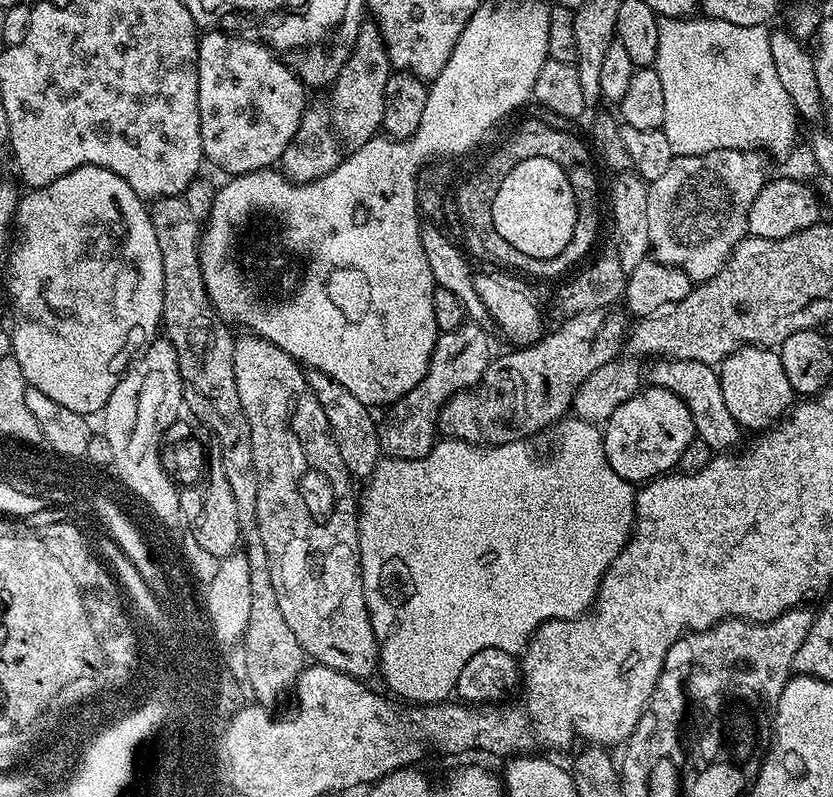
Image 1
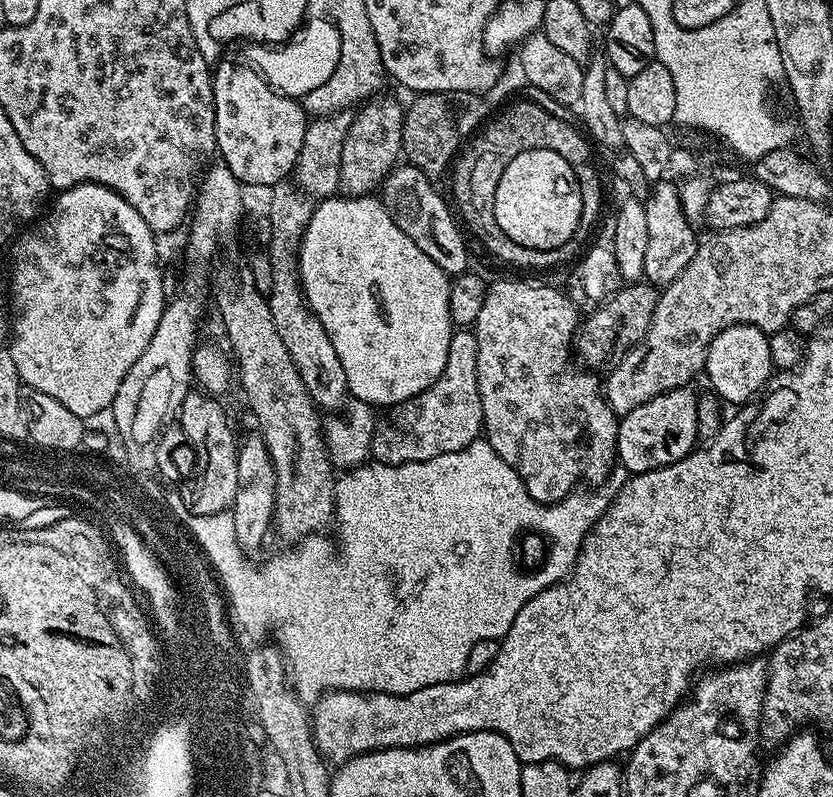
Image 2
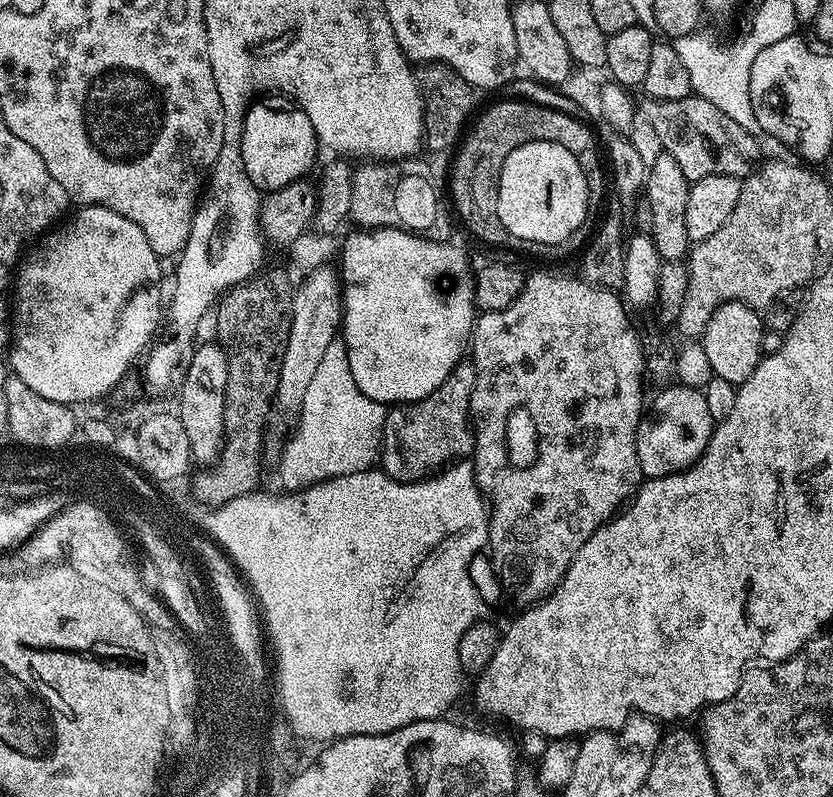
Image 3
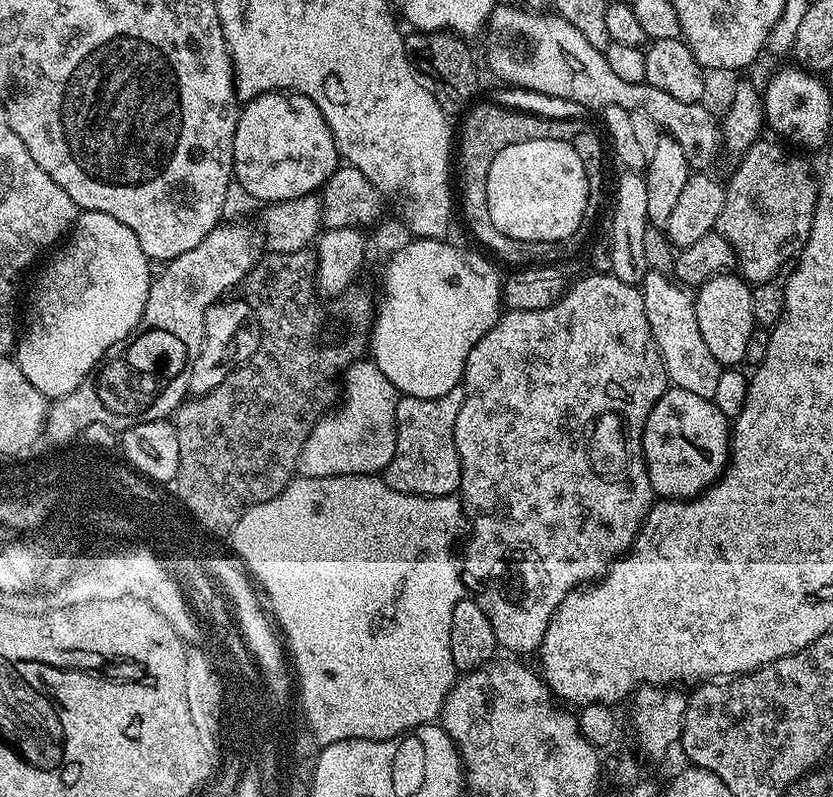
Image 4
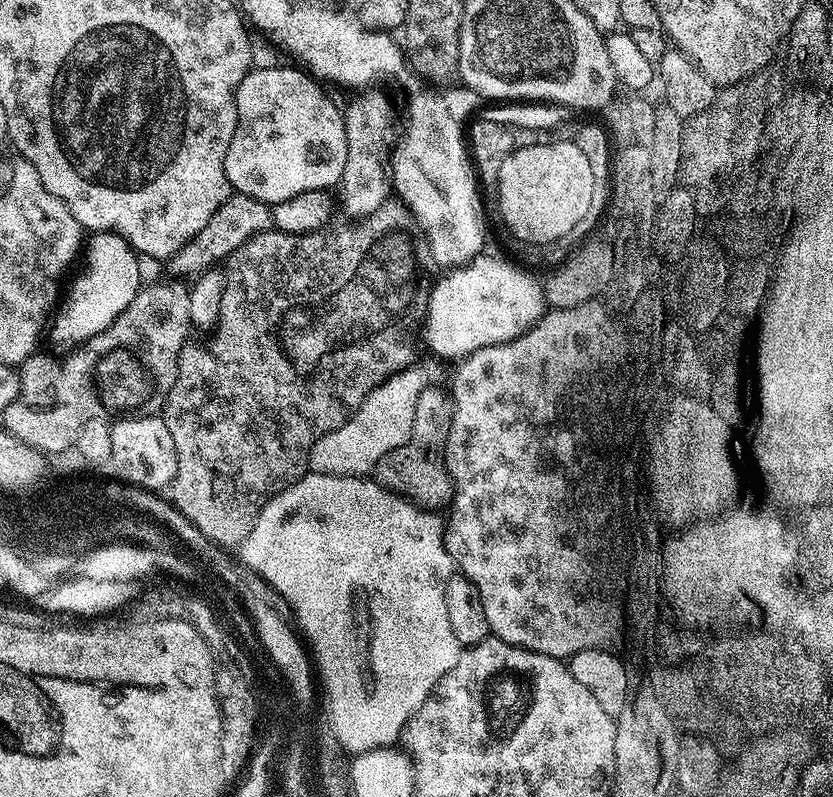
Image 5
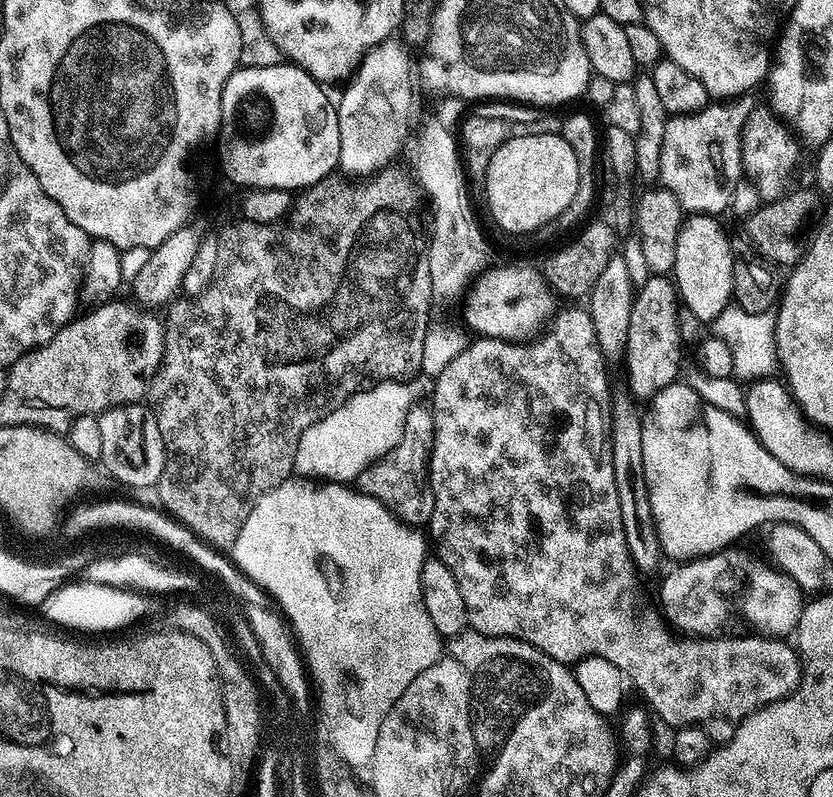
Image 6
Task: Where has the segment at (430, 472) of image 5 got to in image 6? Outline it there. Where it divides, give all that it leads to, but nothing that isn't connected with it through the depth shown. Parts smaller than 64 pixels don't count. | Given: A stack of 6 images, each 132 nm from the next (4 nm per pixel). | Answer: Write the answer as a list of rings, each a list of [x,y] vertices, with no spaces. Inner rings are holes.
[[[413,404],[408,412],[398,446],[394,446],[394,450],[362,470],[362,474],[358,474],[354,481],[356,491],[382,502],[382,506],[389,508],[402,523],[413,526],[427,525],[434,514],[434,494],[428,480],[428,462],[432,459],[434,446],[434,418],[431,411],[425,405],[423,408],[422,404]]]

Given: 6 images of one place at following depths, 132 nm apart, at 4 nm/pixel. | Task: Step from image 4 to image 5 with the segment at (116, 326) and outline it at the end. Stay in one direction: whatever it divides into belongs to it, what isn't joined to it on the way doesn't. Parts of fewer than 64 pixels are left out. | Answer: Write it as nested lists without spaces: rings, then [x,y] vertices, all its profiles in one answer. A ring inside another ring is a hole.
[[[98,232],[91,238],[93,240],[89,244],[87,241],[83,253],[84,269],[73,278],[68,297],[66,292],[50,320],[52,340],[56,344],[79,346],[91,336],[106,331],[126,306],[134,301],[136,292],[142,287],[141,261],[136,249],[130,247],[127,240],[123,240],[116,232]]]

